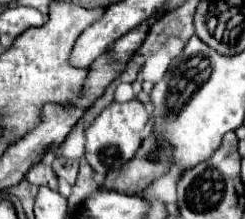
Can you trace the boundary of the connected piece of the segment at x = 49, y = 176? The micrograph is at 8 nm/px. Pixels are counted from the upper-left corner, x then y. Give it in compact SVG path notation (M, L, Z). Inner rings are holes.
M41 161L39 165L35 165L35 169L27 173L27 181L31 185L45 185L49 189L57 189L57 175L51 169L49 161Z

